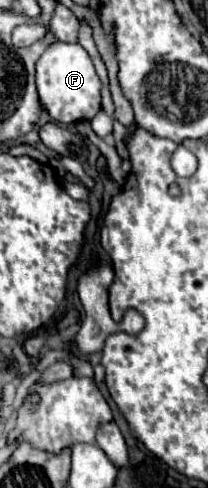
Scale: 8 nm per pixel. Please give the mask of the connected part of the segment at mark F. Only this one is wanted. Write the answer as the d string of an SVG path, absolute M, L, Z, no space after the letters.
M51 43L37 61L37 93L41 105L49 115L63 123L73 125L79 121L89 121L101 111L101 81L95 73L95 67L81 45Z

